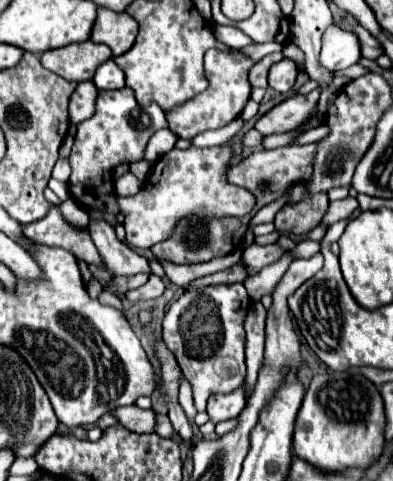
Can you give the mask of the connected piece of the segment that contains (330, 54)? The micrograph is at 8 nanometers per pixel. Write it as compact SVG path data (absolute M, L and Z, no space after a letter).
M331 25L323 35L321 65L331 71L343 71L361 59L361 45L355 33Z

